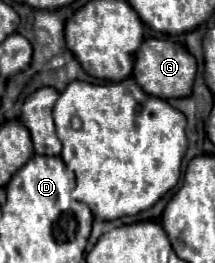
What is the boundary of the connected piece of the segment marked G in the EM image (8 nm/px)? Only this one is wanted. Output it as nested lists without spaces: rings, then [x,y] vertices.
[[[150,38],[136,52],[134,78],[142,86],[142,90],[148,92],[150,96],[156,96],[156,98],[162,98],[162,100],[190,96],[194,74],[196,74],[194,56],[182,44],[178,44],[174,40]]]

